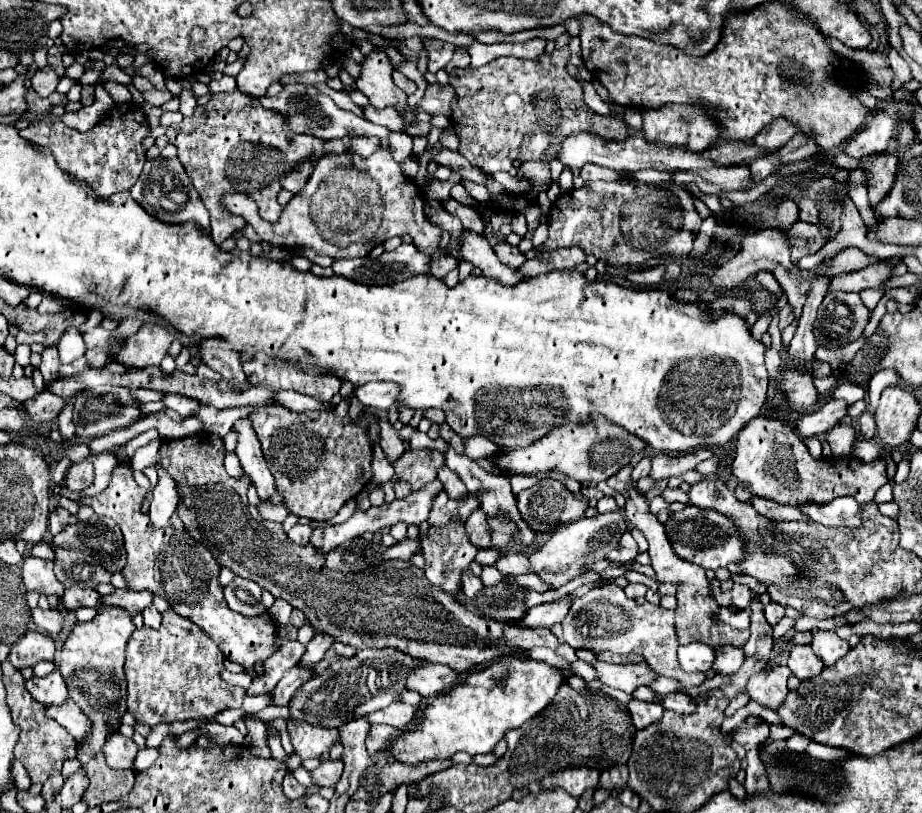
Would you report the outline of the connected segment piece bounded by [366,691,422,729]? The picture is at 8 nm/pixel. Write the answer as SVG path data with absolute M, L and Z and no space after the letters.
M404 691L402 697L400 697L400 703L392 703L386 709L374 711L374 713L366 715L366 719L370 723L384 723L384 725L392 725L392 727L404 729L404 727L410 727L414 723L420 703L422 703L420 693Z

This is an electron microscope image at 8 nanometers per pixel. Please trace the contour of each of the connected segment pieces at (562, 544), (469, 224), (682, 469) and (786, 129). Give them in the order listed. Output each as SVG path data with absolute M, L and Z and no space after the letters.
M600 513L596 517L582 517L580 521L564 525L562 531L556 531L554 535L550 535L546 543L532 545L532 549L528 551L530 567L534 569L536 575L546 573L542 581L548 583L550 589L558 589L564 583L582 575L582 571L586 569L586 563L604 559L606 553L610 553L618 545L626 527L628 523L626 519L622 519L620 513Z
M450 199L450 201L446 201L446 203L444 203L444 207L446 207L446 211L448 211L448 213L456 215L456 217L462 221L462 225L464 225L466 229L470 229L470 231L476 231L478 235L484 235L486 223L484 223L484 217L482 217L482 213L480 213L476 207L466 207L466 205L458 203L456 199Z
M698 449L680 457L670 457L664 453L658 453L652 457L652 471L650 477L660 481L660 479L668 479L668 477L678 477L690 469L696 469L696 465L708 457L712 457L714 453L710 449Z
M780 117L778 121L766 125L766 127L752 139L752 143L756 141L756 145L760 145L760 147L776 149L776 147L782 147L786 141L790 141L796 133L798 133L796 125L790 127L790 121L784 121L784 117Z

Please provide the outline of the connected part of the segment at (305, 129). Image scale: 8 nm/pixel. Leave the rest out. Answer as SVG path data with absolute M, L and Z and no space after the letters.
M292 83L292 85L284 85L284 89L276 95L276 97L262 97L260 99L262 107L266 109L276 109L276 111L282 111L290 117L290 125L292 125L292 131L294 133L308 133L308 135L316 135L320 139L340 139L340 137L380 137L380 139L386 139L390 137L390 129L388 127L382 127L382 125L376 125L376 123L370 123L354 113L348 113L340 107L336 107L336 103L328 97L328 95L322 95L318 93L314 87L310 85L300 85L300 83Z

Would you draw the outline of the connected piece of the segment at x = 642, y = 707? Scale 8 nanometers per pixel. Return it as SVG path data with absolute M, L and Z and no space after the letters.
M632 699L628 703L628 711L632 713L632 721L634 721L636 729L644 729L644 727L648 727L652 723L658 723L660 717L664 715L662 705L640 701L640 699Z

